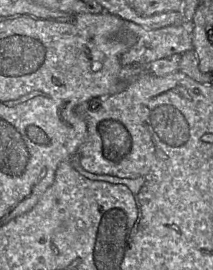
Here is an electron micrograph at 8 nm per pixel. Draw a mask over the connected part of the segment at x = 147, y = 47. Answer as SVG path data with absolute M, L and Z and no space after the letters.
M131 21L124 22L125 31L134 37L134 44L121 56L123 66L148 66L154 60L193 50L191 22L160 29L147 29Z

